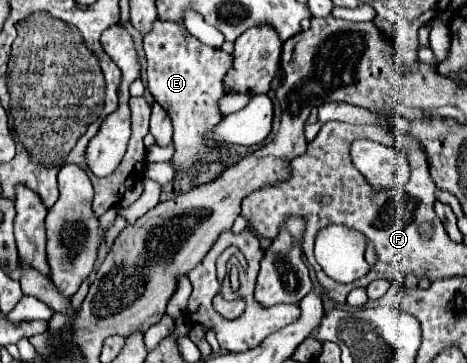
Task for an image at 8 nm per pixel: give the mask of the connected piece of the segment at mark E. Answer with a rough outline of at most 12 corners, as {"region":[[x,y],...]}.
{"region":[[154,21],[148,89],[174,125],[172,165],[226,153],[208,131],[232,55]]}

